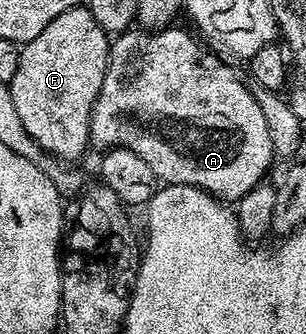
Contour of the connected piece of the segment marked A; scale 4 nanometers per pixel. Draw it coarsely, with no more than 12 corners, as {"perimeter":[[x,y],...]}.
{"perimeter":[[193,32],[111,40],[102,151],[236,203],[276,161],[250,85]]}

